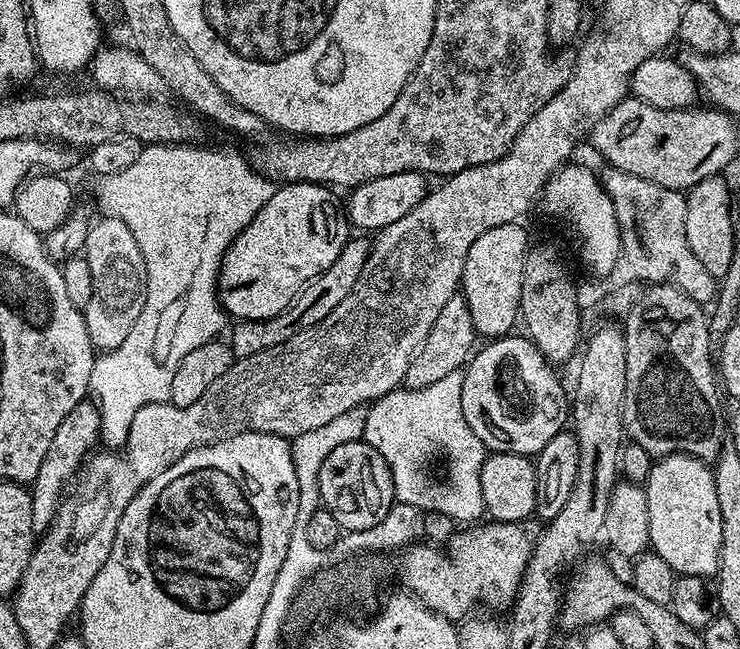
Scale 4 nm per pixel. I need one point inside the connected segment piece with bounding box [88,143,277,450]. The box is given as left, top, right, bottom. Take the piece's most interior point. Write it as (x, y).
(185, 205)

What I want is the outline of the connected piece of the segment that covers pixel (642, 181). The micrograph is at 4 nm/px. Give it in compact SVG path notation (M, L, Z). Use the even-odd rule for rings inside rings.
M609 167L607 171L608 173L603 173L602 183L610 202L614 202L614 214L620 227L622 260L625 265L628 263L631 275L649 285L669 284L694 298L694 302L698 302L701 306L711 305L718 295L718 280L710 274L710 270L706 270L706 266L702 266L702 262L698 262L694 250L690 250L690 242L686 242L688 202L685 193L663 188L654 182L646 182L646 178L620 172L614 167Z

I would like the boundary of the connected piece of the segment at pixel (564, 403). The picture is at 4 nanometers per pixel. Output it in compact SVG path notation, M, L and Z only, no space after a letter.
M516 335L489 339L485 343L488 345L467 361L463 369L462 411L467 425L489 453L513 452L532 458L550 442L550 438L554 438L554 434L565 431L570 420L570 396L567 391L564 393L564 384L556 377L557 369L540 353L538 346L527 335Z

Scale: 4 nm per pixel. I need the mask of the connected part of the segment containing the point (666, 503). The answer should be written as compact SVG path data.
M679 452L673 456L659 457L653 463L649 470L649 476L646 481L646 491L648 493L648 505L650 506L650 548L662 558L666 558L666 562L670 562L670 566L679 575L682 576L710 576L715 577L720 570L720 551L722 550L722 510L718 510L718 490L716 489L716 477L713 469L707 463L693 456L687 456Z

